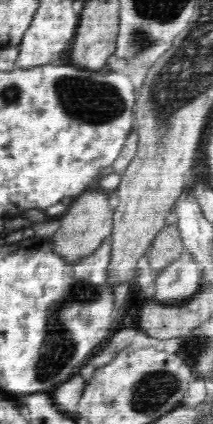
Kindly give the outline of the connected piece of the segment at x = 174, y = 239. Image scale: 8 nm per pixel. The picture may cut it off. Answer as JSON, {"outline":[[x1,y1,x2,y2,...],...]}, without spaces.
{"outline":[[176,223,166,224,160,233,158,233,158,235,155,237,152,249,150,249,150,251,151,255,148,256,148,259,150,259,150,265,152,265,152,268,157,273,162,271,162,269,165,269,168,265,170,265,170,263,181,259,182,253,186,251,186,249,183,247,178,225]]}

